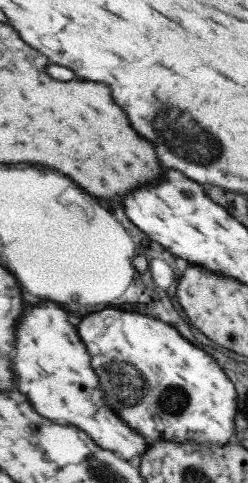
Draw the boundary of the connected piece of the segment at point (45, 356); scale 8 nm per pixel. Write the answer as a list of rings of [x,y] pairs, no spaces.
[[[56,302],[28,304],[24,318],[20,318],[20,346],[16,346],[16,386],[28,398],[40,414],[60,424],[76,424],[91,439],[106,450],[114,451],[122,458],[138,462],[148,452],[150,442],[128,426],[107,400],[98,373],[90,366],[90,351],[80,338],[76,326],[68,314],[58,308]]]

